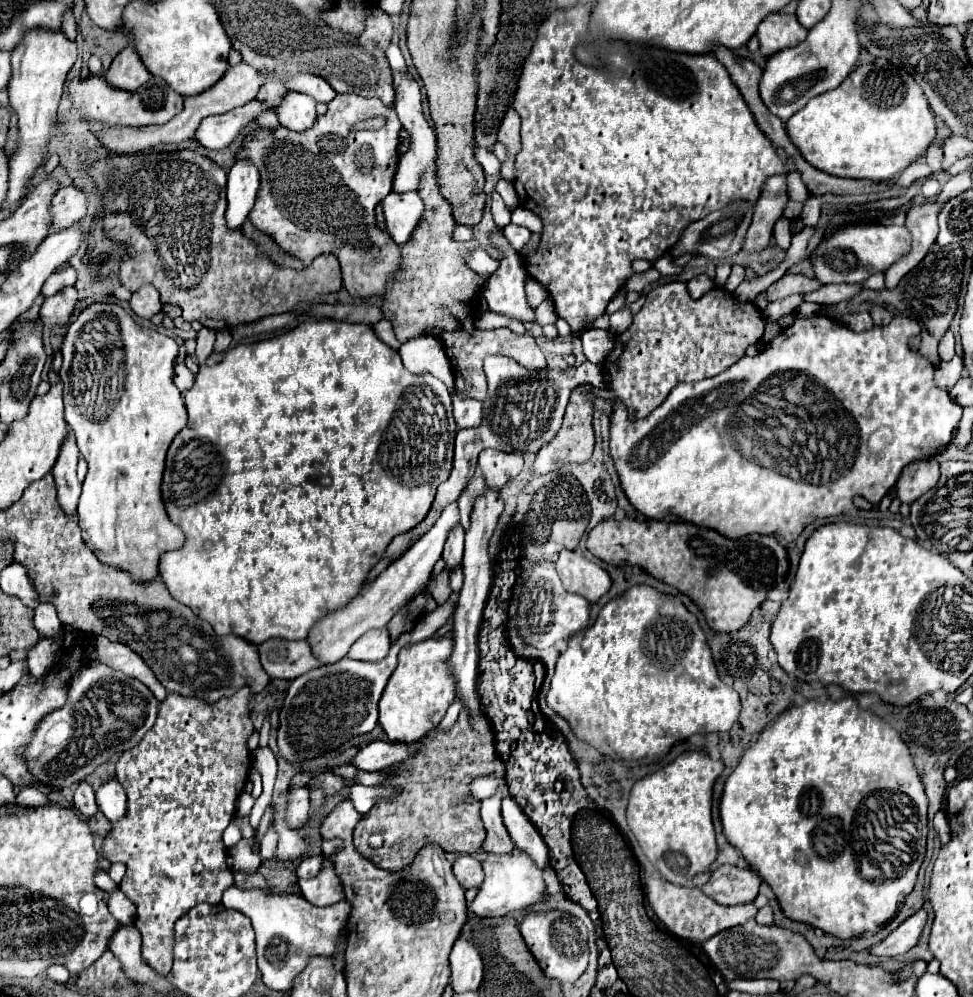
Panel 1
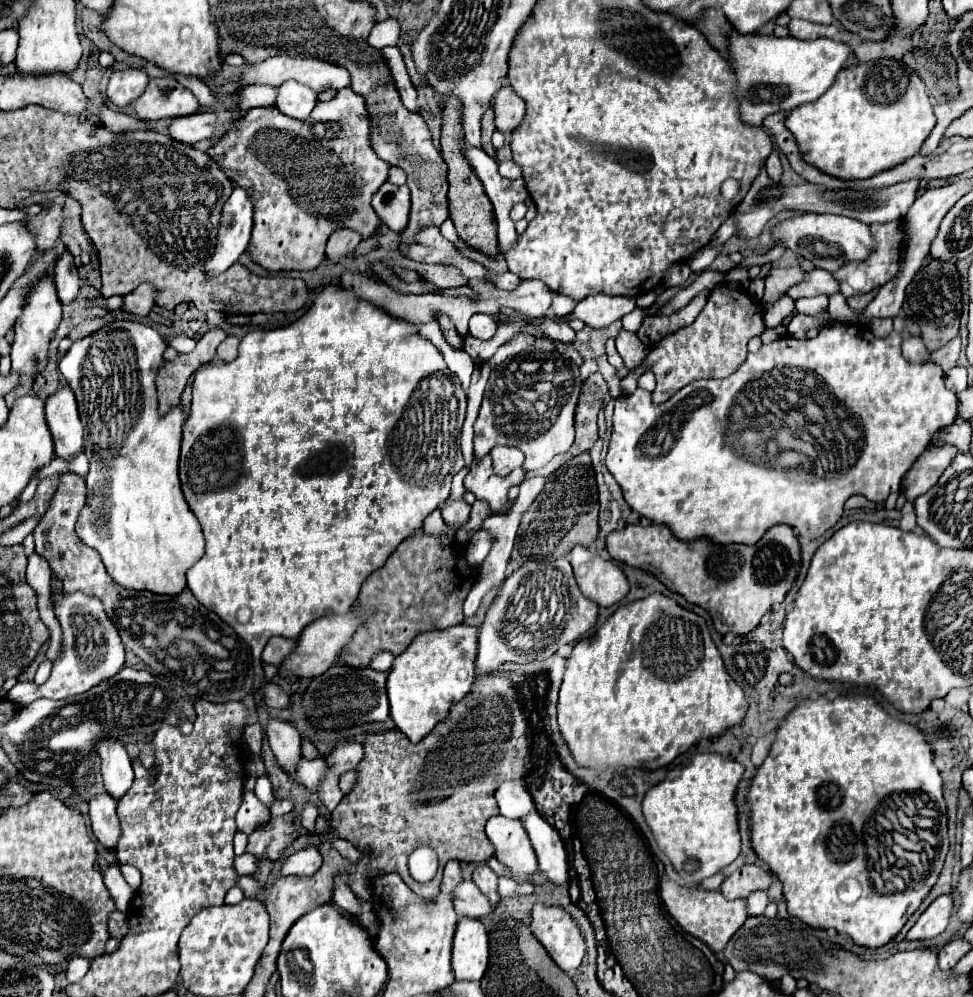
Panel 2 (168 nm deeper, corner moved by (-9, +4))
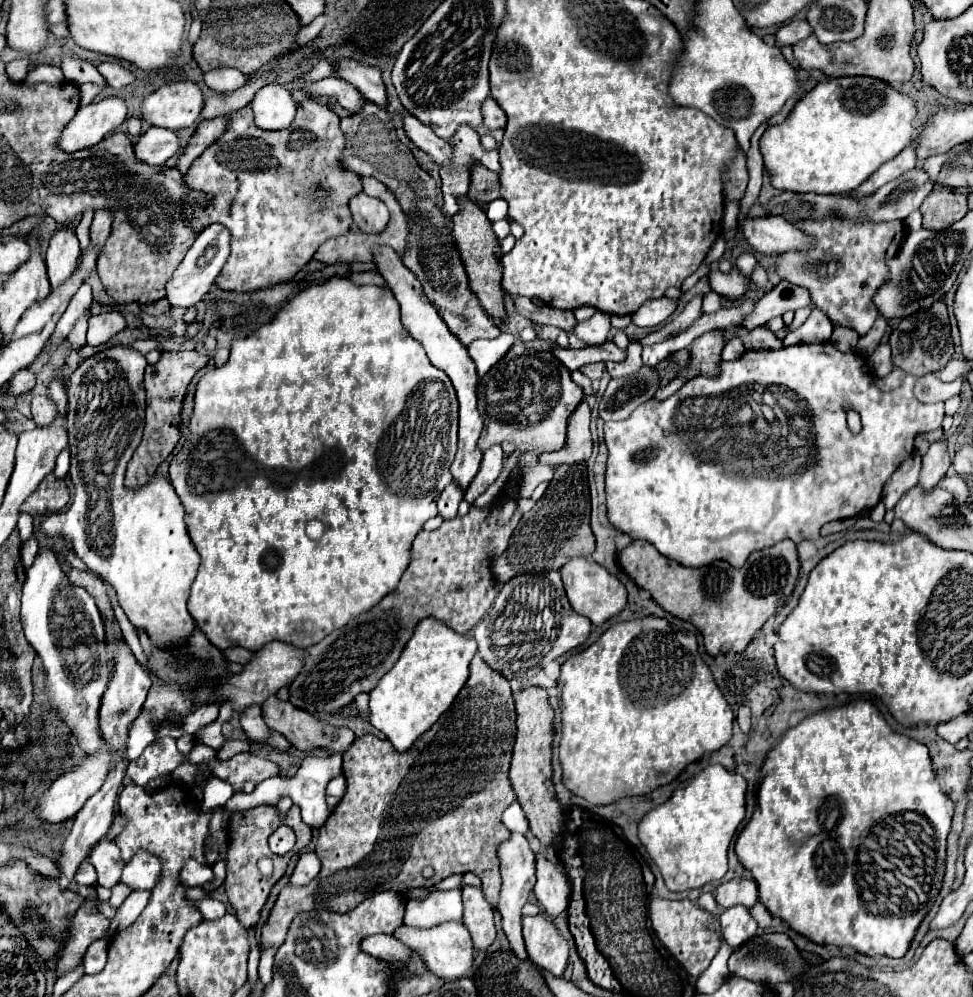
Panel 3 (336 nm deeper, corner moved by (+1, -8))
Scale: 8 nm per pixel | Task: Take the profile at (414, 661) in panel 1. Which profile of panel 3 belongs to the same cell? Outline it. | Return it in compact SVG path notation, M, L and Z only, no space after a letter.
M423 619L415 627L415 635L395 667L369 693L369 723L379 729L397 751L407 751L413 741L451 707L469 677L469 663L475 653L475 639L451 631L451 627L439 619Z

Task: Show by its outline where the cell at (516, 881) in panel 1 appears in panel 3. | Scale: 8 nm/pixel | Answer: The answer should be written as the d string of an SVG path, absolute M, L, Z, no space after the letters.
M431 889L425 899L409 899L405 911L405 925L411 927L433 927L445 921L461 921L463 903L461 891L435 891Z

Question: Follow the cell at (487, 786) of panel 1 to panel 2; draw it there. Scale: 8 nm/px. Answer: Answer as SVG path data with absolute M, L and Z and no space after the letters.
M523 779L499 783L499 787L495 791L495 799L499 803L501 813L511 819L519 819L519 817L527 815L527 811L535 809L535 803L533 803L527 783Z

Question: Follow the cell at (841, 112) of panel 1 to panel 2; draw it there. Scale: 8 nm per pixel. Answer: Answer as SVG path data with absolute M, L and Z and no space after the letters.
M879 59L847 67L831 85L831 91L821 95L815 103L805 103L787 115L787 129L795 135L803 159L819 171L841 179L869 179L881 171L893 169L919 153L927 135L933 131L937 119L925 83L919 75L897 59Z

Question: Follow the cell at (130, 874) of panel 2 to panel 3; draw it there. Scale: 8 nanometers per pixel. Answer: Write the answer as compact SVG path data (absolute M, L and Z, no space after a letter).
M137 851L131 861L125 865L121 883L129 885L131 889L153 889L157 881L161 879L163 867L157 857L153 857L149 851Z

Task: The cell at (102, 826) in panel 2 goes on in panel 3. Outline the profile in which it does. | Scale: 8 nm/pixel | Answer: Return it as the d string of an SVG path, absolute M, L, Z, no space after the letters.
M101 839L91 851L89 861L97 869L97 885L111 889L121 881L121 871L125 867L125 861L121 859L121 851L115 843Z

